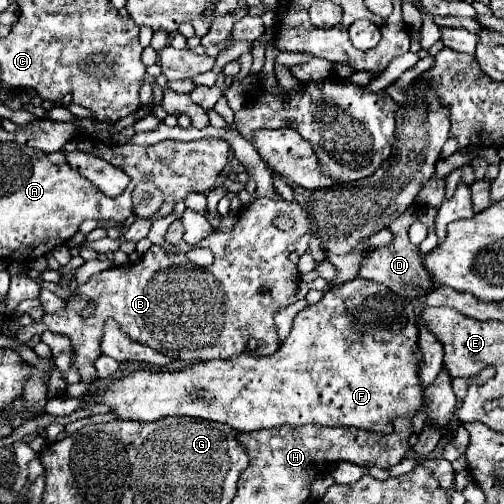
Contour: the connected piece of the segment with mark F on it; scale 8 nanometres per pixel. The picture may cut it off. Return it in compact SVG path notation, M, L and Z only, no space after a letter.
M356 277L340 287L332 287L324 297L300 311L294 319L288 339L270 357L250 353L226 361L204 361L182 371L136 371L114 381L108 389L88 395L88 405L106 403L120 419L156 421L168 415L188 415L206 421L226 423L238 431L256 431L280 427L284 423L298 427L306 423L322 427L358 427L374 433L390 433L396 417L412 419L424 403L418 367L420 349L416 349L418 317L414 307L386 285Z

